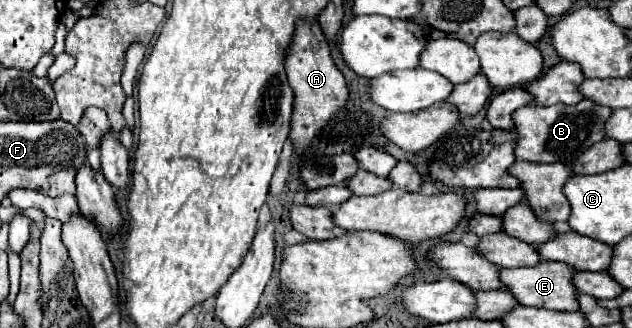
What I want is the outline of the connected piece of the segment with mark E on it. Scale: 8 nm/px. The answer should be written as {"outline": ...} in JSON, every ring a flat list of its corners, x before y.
{"outline":[[539,262,537,266,531,266,531,268,501,268,499,280,521,306,575,312,579,310,579,304,577,304,577,290,573,288,573,282,571,282,573,274,575,274,573,268,565,268,565,264]]}

